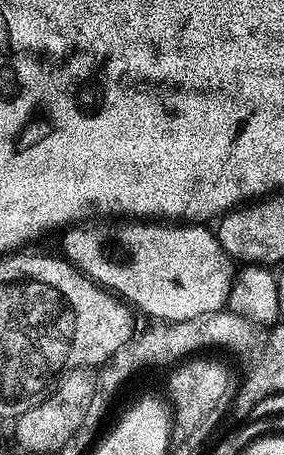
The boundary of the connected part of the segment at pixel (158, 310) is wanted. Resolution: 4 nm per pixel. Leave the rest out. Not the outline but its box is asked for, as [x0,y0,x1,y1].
[62,222,236,322]

